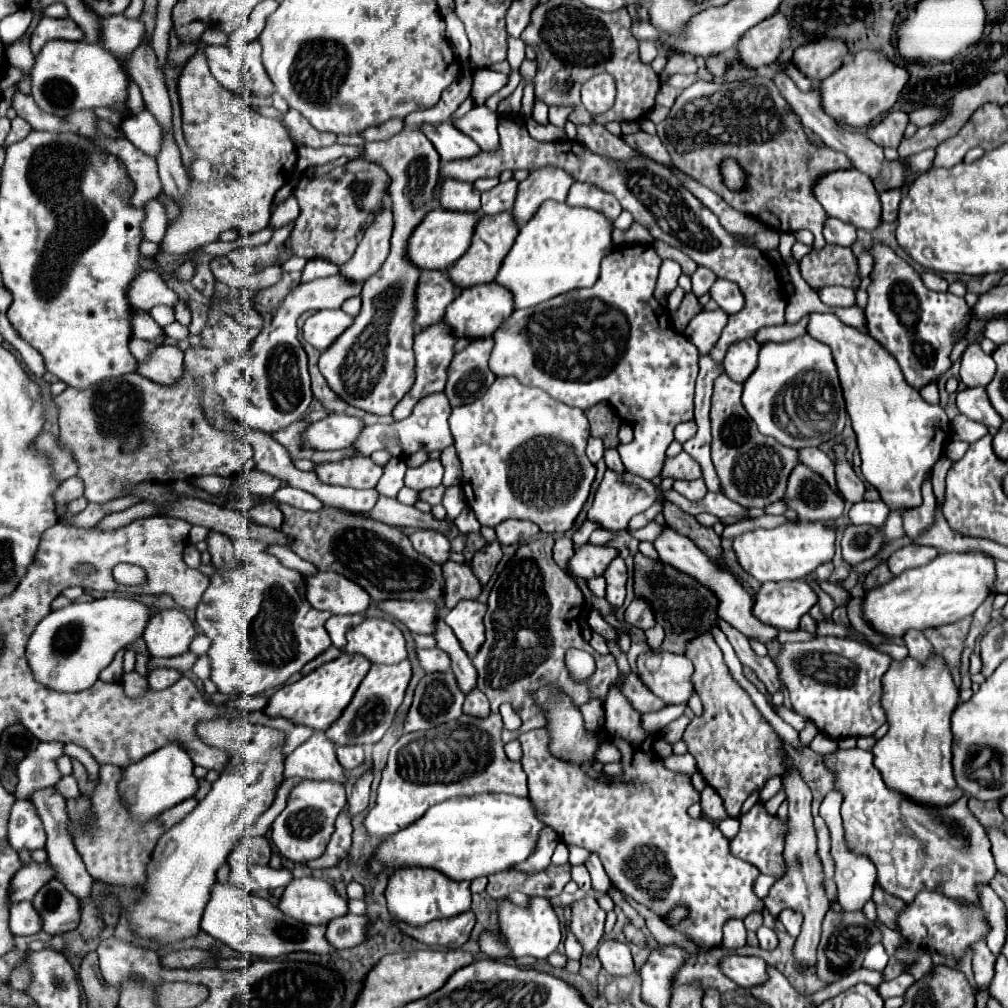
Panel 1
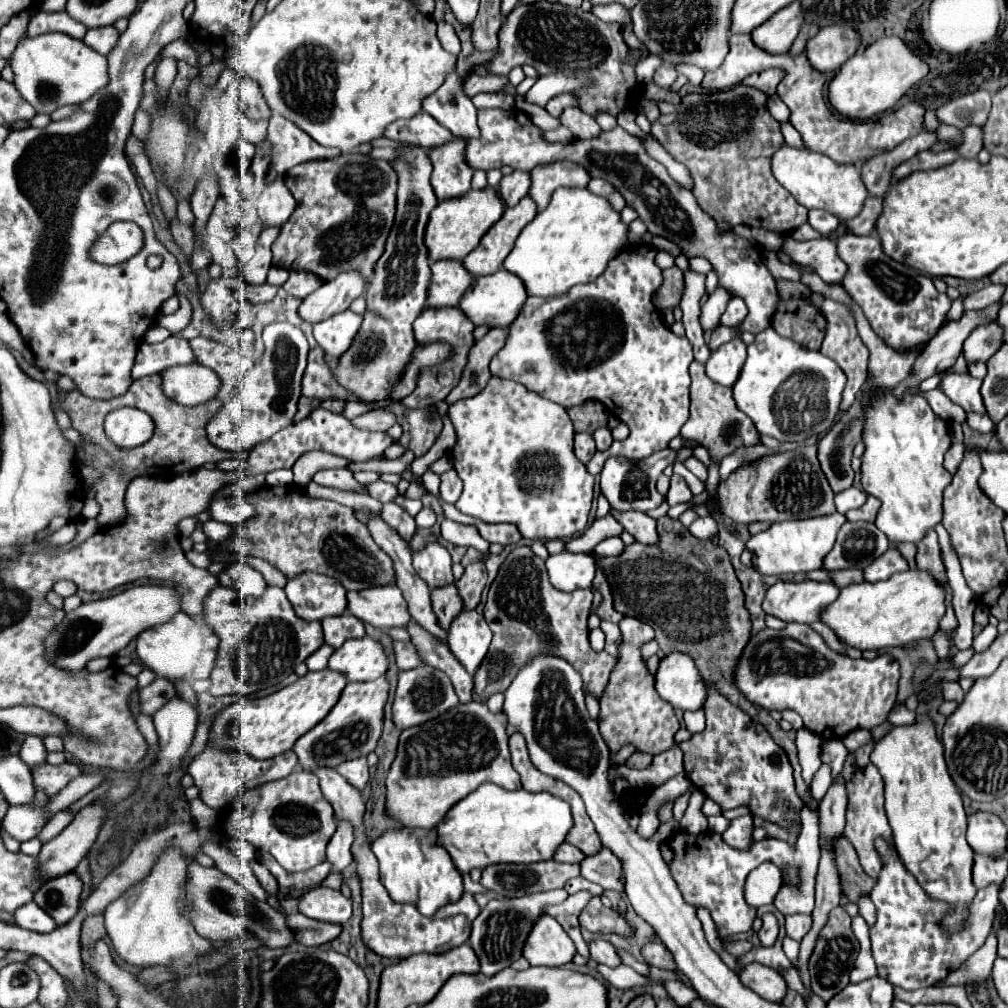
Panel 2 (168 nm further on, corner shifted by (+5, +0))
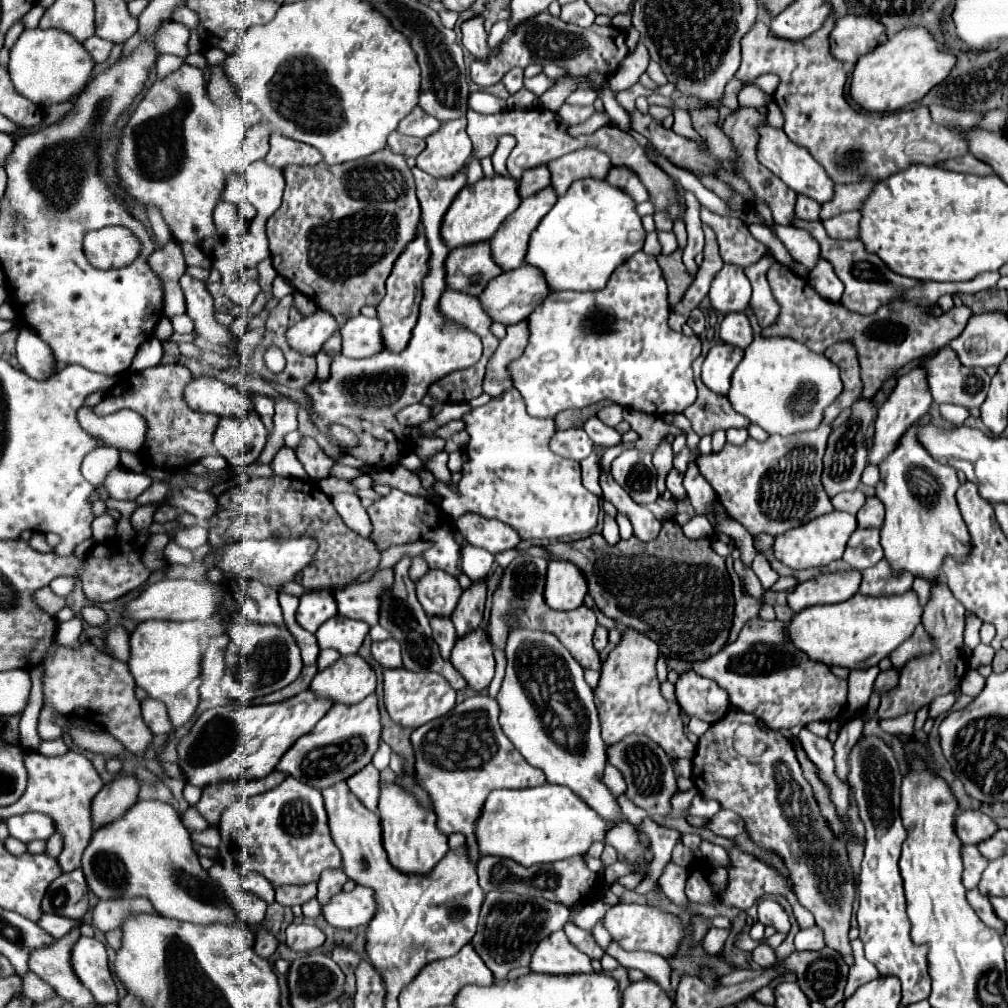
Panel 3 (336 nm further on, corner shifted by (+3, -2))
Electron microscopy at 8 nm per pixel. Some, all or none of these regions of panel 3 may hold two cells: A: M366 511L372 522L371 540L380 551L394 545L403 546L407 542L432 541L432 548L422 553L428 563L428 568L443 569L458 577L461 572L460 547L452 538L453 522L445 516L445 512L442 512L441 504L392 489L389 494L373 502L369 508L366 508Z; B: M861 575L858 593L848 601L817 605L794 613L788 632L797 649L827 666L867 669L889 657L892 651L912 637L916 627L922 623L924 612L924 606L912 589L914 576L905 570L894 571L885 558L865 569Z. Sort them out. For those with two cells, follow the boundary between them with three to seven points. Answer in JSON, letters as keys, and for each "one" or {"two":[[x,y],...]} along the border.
{"A":"one","B":{"two":[[911,588],[897,594],[869,595],[858,592]]}}

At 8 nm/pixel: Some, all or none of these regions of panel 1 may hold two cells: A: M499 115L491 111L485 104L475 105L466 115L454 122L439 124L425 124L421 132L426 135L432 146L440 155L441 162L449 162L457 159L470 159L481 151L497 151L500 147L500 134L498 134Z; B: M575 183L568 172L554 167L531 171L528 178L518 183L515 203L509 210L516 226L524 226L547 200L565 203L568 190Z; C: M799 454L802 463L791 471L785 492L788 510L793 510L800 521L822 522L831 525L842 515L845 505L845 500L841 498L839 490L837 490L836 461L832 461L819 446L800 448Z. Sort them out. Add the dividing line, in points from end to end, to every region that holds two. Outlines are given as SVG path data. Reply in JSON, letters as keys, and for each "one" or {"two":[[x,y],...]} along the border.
{"A":{"two":[[453,122],[459,130],[463,131],[482,150]]},"B":"one","C":{"two":[[802,463],[815,472],[839,496]]}}

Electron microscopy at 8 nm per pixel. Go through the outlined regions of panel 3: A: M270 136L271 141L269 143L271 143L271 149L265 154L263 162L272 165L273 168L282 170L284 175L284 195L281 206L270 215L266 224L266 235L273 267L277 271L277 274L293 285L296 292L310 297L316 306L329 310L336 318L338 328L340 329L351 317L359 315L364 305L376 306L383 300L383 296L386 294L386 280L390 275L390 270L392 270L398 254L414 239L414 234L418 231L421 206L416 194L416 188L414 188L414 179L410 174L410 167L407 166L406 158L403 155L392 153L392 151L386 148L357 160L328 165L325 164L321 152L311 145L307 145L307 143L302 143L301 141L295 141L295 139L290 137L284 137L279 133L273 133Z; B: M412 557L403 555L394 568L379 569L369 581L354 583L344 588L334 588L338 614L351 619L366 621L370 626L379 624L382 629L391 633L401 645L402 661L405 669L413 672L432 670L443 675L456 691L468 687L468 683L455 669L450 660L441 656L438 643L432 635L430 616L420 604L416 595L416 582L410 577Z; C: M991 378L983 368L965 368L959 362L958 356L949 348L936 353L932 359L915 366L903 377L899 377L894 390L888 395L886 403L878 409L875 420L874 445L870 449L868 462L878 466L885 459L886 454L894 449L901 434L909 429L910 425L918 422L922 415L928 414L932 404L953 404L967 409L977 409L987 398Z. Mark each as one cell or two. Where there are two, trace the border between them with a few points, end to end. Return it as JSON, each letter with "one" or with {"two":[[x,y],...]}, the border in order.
{"A":{"two":[[322,160],[306,165],[286,164],[281,169]]},"B":{"two":[[394,568],[392,588],[381,598],[378,623]]},"C":{"two":[[921,365],[926,371],[926,380],[933,403]]}}

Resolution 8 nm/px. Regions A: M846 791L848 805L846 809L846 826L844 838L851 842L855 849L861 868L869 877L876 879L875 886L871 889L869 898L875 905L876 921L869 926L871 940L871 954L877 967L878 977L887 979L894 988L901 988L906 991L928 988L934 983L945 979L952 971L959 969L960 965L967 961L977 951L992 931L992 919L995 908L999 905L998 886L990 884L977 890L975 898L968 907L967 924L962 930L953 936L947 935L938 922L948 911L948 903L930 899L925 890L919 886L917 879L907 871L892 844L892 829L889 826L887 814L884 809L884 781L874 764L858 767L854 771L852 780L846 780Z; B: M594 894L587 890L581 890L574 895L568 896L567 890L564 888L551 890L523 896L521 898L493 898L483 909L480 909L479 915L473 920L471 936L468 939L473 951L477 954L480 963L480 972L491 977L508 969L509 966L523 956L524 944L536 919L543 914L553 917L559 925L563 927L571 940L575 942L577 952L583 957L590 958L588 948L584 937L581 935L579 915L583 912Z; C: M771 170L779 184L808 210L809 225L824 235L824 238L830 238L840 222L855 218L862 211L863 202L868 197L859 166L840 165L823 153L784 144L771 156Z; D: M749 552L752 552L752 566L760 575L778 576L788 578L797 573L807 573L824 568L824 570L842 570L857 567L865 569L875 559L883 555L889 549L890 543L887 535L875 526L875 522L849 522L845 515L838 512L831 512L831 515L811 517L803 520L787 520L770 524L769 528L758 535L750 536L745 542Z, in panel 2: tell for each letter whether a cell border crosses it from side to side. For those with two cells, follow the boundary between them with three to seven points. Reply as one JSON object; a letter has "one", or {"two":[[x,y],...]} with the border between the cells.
{"A":{"two":[[891,842],[879,835],[873,841],[874,848],[881,861],[880,870],[876,878]]},"B":{"two":[[567,895],[566,899],[561,903],[550,905],[545,910],[546,913]]},"C":{"two":[[808,210],[810,208],[821,208],[833,214],[840,221]]},"D":{"two":[[846,521],[836,532],[834,544],[824,556],[823,567]]}}

